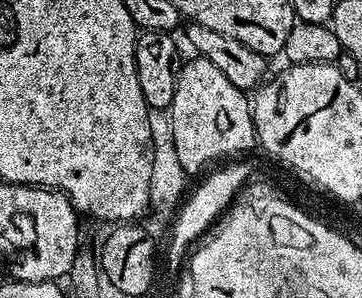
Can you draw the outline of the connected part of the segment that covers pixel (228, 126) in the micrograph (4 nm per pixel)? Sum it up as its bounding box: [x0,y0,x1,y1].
[170,55,257,175]

